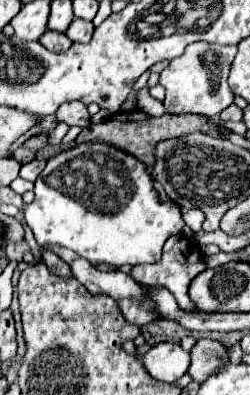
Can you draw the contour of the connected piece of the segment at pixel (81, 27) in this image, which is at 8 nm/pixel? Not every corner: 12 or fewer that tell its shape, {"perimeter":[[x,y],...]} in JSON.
{"perimeter":[[75,19],[65,35],[89,43],[93,23]]}

